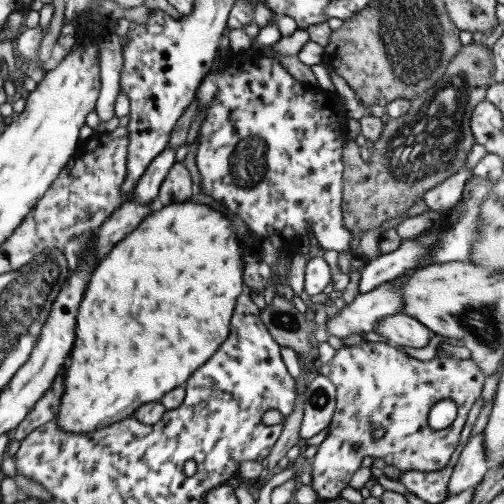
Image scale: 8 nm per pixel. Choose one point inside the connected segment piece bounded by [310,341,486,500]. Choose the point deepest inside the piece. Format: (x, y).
(378, 386)

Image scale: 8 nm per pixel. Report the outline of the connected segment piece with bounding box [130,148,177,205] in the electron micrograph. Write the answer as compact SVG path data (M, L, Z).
M166 149L160 153L147 168L146 172L140 176L140 180L134 186L132 202L150 203L159 195L159 186L162 186L168 171L176 164L176 151Z

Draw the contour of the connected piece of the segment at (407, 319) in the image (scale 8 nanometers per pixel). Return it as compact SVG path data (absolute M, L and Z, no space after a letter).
M406 313L382 318L382 321L375 328L375 332L394 345L409 346L416 349L428 346L433 336L428 327Z

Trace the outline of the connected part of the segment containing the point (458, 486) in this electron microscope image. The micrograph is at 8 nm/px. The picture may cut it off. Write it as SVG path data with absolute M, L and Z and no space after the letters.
M484 432L475 435L466 443L448 481L448 496L456 496L464 490L474 490L490 468L489 462L485 460L482 435Z

